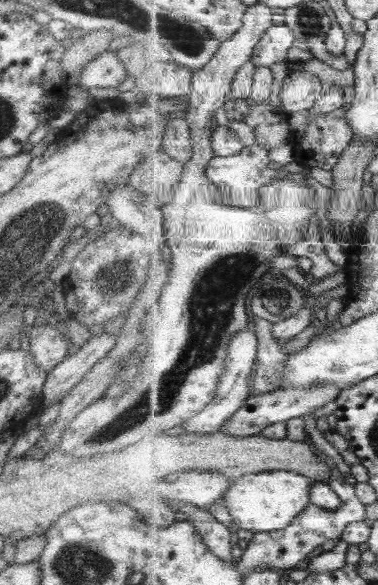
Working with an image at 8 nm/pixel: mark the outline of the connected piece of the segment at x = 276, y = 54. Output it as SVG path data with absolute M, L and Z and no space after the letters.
M286 23L271 25L255 47L252 61L257 67L273 66L276 62L287 62L287 52L296 36Z

